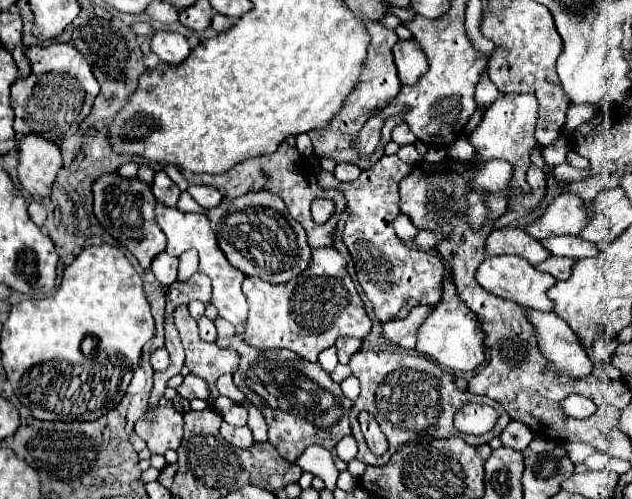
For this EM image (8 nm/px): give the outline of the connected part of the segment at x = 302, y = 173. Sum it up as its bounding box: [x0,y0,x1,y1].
[198,142,346,248]

